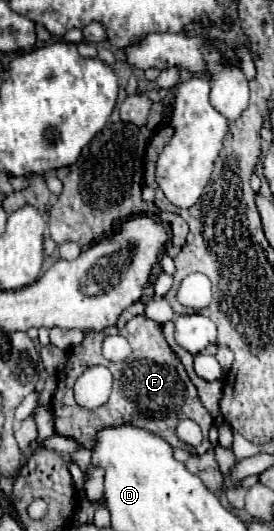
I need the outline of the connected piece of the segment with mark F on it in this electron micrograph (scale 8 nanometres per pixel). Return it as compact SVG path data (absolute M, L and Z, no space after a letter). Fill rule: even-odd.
M134 316L124 328L112 328L112 330L102 330L102 332L86 332L86 340L78 346L72 348L66 366L62 372L58 372L58 388L52 398L52 412L56 418L56 432L60 436L70 436L78 440L84 448L94 448L96 436L102 428L110 426L122 426L122 424L134 424L136 428L146 428L148 432L154 432L156 436L162 436L168 444L172 446L184 446L178 436L176 436L176 426L180 418L190 418L194 420L204 434L204 442L198 448L188 448L190 454L204 454L210 446L208 442L208 428L212 426L212 416L208 410L202 406L194 384L188 380L186 370L182 362L176 358L176 354L170 350L168 342L162 336L160 324L144 318L144 316ZM106 334L120 334L124 336L130 346L132 354L122 360L122 362L110 362L108 368L114 376L114 386L110 400L94 410L82 408L74 400L74 382L78 376L86 370L86 360L102 360L102 340Z

